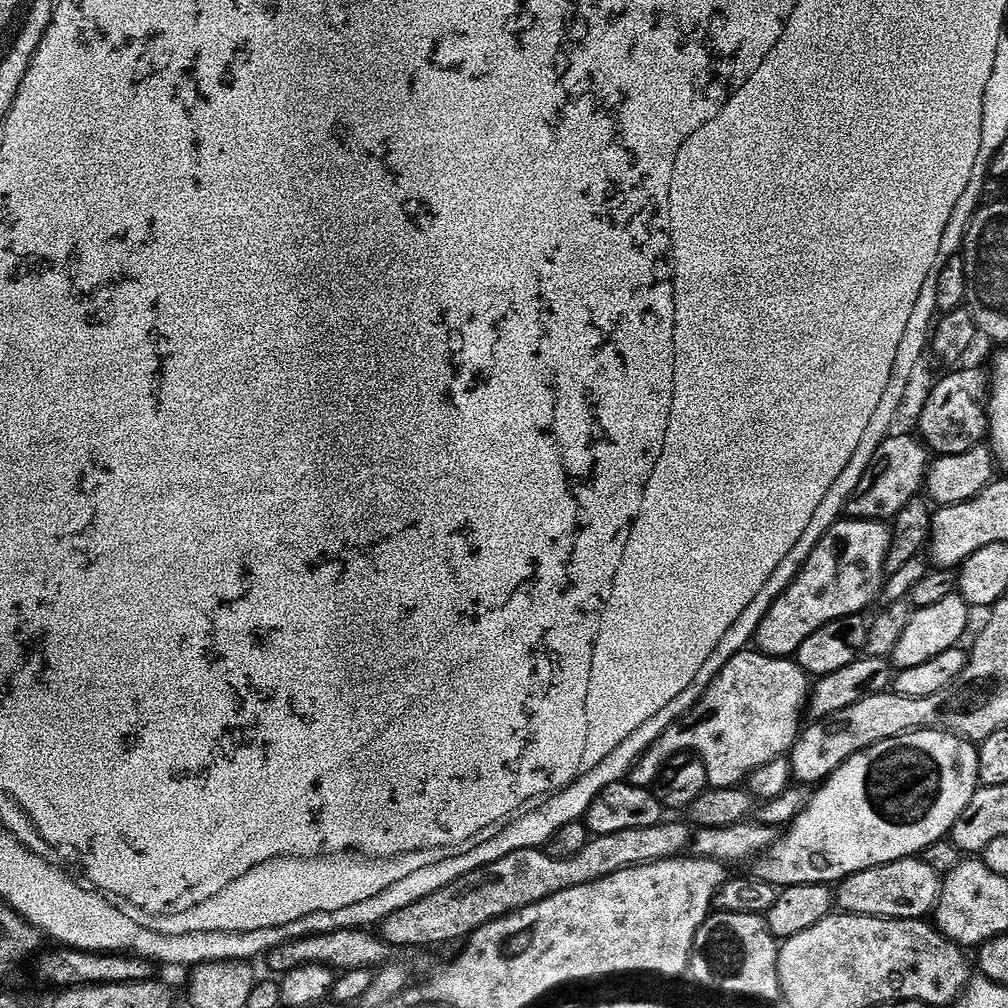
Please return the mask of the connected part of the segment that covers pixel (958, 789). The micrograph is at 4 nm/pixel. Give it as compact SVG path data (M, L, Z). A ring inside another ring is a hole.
M934 728L902 733L870 745L845 761L813 791L806 810L802 810L776 843L755 861L755 875L780 890L803 884L836 886L850 874L895 860L919 857L934 842L945 839L962 810L970 806L970 798L974 798L977 788L981 787L979 761L980 754L973 741Z

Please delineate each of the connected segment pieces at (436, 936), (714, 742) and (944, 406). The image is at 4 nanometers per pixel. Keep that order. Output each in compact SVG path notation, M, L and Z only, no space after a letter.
M668 823L646 826L642 830L618 830L618 834L609 836L592 836L589 844L577 856L568 856L565 860L547 856L547 851L539 848L506 854L506 858L485 864L442 886L442 890L385 916L382 938L393 949L420 948L423 944L452 944L455 940L463 941L492 920L522 910L534 902L542 902L562 890L601 880L623 868L653 864L656 860L670 860L689 847L693 829L687 823Z
M745 650L740 652L734 658L730 658L730 662L726 662L726 666L722 669L722 671L719 672L718 675L714 677L714 679L712 679L712 684L700 696L700 701L698 701L698 703L696 703L696 705L685 714L685 716L680 717L679 720L673 720L672 725L661 734L658 740L650 745L643 754L641 754L640 759L637 761L636 765L632 767L630 773L630 783L632 783L634 786L638 786L639 788L651 789L652 785L655 784L656 779L660 777L660 772L670 762L670 758L674 758L683 752L695 752L696 755L699 756L702 763L704 763L706 766L708 783L711 785L711 787L735 788L737 786L743 785L745 781L747 781L748 777L752 775L752 772L754 770L758 770L758 766L766 766L766 764L770 763L772 760L778 759L780 757L787 757L789 753L791 753L792 748L796 744L796 740L800 737L802 725L805 723L806 709L809 699L810 677L808 673L802 671L802 669L797 666L795 659L785 658L782 656L766 656L759 650Z
M953 369L930 392L921 412L919 435L935 455L957 456L979 447L988 435L990 376L984 369Z

